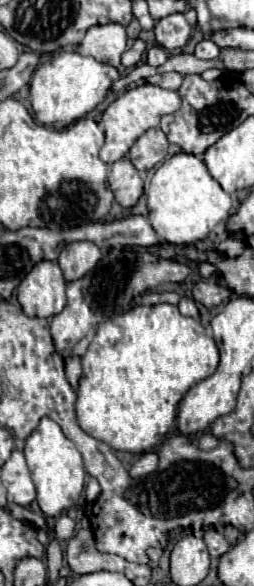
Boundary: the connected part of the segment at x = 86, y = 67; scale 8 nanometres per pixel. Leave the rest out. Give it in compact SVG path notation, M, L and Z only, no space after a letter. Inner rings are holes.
M57 52L47 62L43 62L31 78L31 106L35 120L41 124L55 124L53 128L65 128L75 120L93 112L111 94L111 84L119 78L119 70L97 62L93 56L81 56L77 52Z

